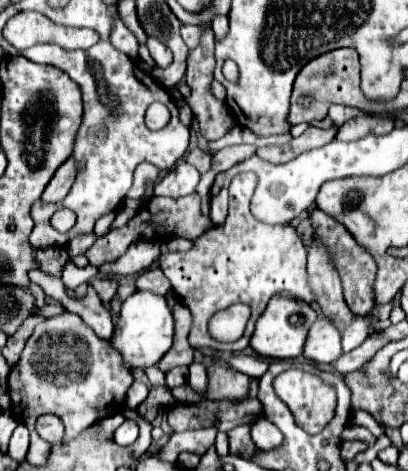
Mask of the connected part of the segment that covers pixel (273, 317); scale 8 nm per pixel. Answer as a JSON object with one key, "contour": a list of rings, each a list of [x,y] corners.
{"contour":[[[290,294],[272,296],[270,304],[266,306],[266,312],[262,312],[262,316],[258,318],[254,336],[250,338],[250,346],[256,354],[260,354],[264,358],[296,358],[302,354],[308,330],[316,318],[318,318],[318,314],[314,312],[314,308],[310,304],[304,304],[296,298],[292,298]]]}

